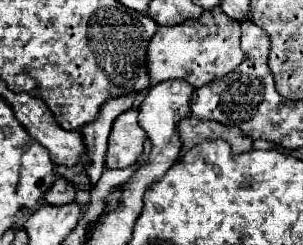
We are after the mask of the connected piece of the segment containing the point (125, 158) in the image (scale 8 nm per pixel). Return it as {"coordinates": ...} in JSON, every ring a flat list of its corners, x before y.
{"coordinates":[[133,109,119,115,109,135,105,167,125,169,135,165,139,155,143,153,143,143,145,143,145,133,137,125,137,111]]}

